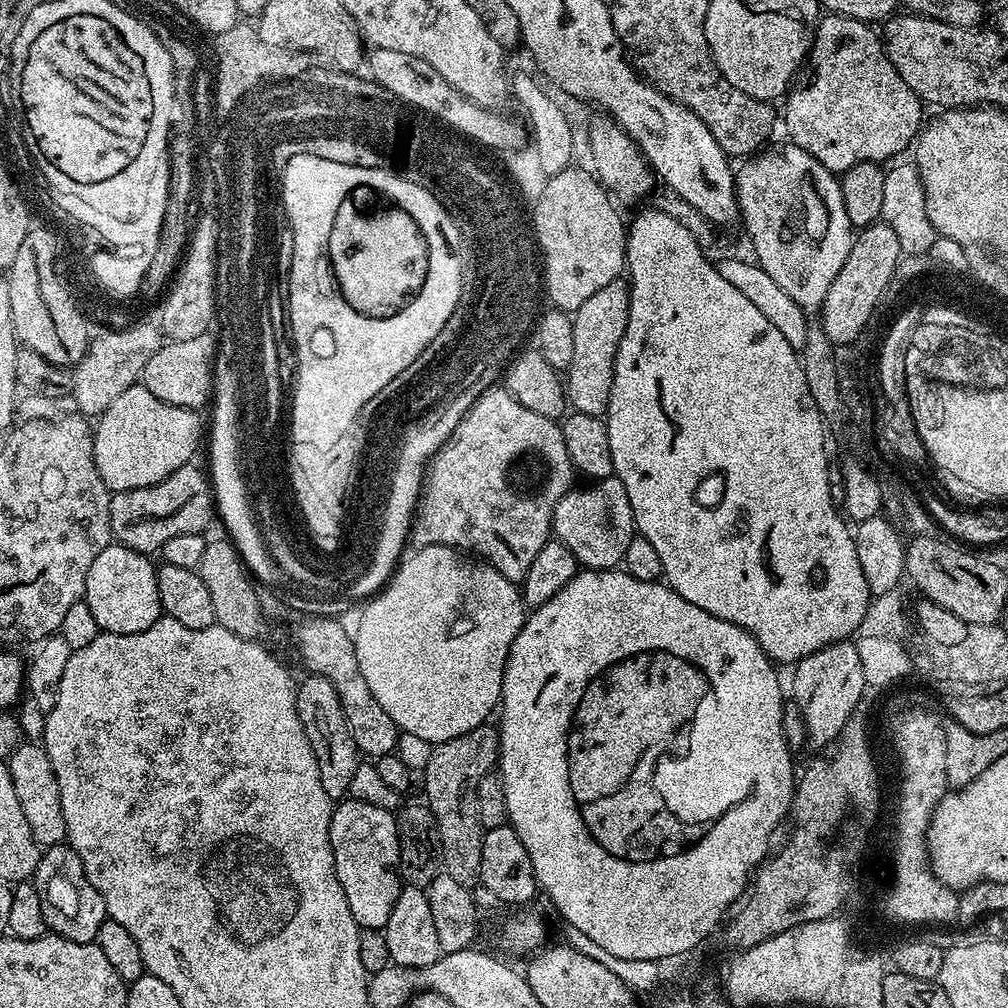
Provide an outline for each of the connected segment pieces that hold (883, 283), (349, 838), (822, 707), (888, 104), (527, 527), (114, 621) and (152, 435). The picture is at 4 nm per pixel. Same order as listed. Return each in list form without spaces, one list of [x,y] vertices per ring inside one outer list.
[[[877,222],[855,233],[850,254],[846,254],[846,262],[842,262],[842,270],[838,270],[838,278],[834,278],[818,313],[819,327],[834,346],[852,344],[863,334],[876,303],[883,298],[888,284],[893,283],[895,266],[901,255],[898,237],[886,223]]]
[[[351,798],[339,801],[332,809],[330,846],[334,850],[334,866],[338,874],[338,882],[342,882],[346,902],[350,902],[350,914],[354,914],[354,922],[360,925],[361,929],[384,929],[386,922],[390,922],[390,910],[394,910],[394,902],[398,902],[402,881],[398,868],[401,845],[396,819],[393,813],[382,810],[378,806],[370,806],[370,802],[358,802]]]
[[[851,639],[839,640],[836,644],[828,644],[822,650],[797,660],[791,672],[791,699],[804,715],[808,731],[807,743],[819,750],[835,738],[842,726],[846,725],[851,712],[865,699],[862,658],[858,658],[858,650]]]
[[[821,15],[808,59],[783,101],[782,124],[784,120],[784,128],[788,131],[787,139],[806,150],[806,154],[818,158],[818,162],[822,162],[826,170],[837,174],[843,174],[858,162],[891,161],[896,158],[891,156],[896,156],[907,148],[909,151],[919,136],[925,119],[922,101],[916,97],[914,90],[910,90],[910,86],[906,86],[906,82],[902,82],[902,74],[898,74],[894,62],[890,62],[886,54],[883,39],[878,35],[877,29],[875,32],[872,28],[875,27],[871,23],[849,16]]]
[[[504,392],[482,394],[469,406],[468,412],[457,422],[448,440],[433,453],[426,465],[426,475],[420,484],[419,499],[416,501],[415,515],[411,522],[411,543],[416,548],[441,544],[447,548],[457,549],[494,566],[494,570],[502,573],[507,580],[522,582],[526,578],[526,570],[530,570],[530,565],[534,563],[538,550],[542,550],[542,546],[546,546],[546,542],[553,535],[554,506],[558,506],[560,499],[573,487],[572,476],[574,476],[573,465],[563,442],[563,430],[557,421],[542,418],[542,414],[534,414],[534,410],[526,410],[526,406],[522,406],[522,402],[518,402],[510,394]]]
[[[115,542],[108,544],[106,550],[94,558],[86,574],[82,598],[90,606],[90,614],[94,614],[94,622],[98,622],[101,632],[138,634],[160,619],[157,565],[148,560],[151,559],[145,553]]]
[[[140,382],[130,385],[119,394],[99,415],[92,434],[96,469],[98,474],[102,474],[102,482],[106,482],[109,492],[125,492],[154,486],[162,482],[162,478],[174,474],[174,470],[193,463],[192,455],[200,444],[200,415],[199,411],[170,406],[162,402],[162,398],[154,398],[154,394],[150,394],[150,390],[146,390]]]

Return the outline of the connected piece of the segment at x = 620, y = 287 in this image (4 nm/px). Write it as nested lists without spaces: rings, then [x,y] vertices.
[[[623,279],[610,282],[610,286],[602,286],[602,290],[586,298],[571,317],[573,353],[566,371],[566,400],[582,414],[603,417],[608,411],[614,362],[628,321],[628,290]]]

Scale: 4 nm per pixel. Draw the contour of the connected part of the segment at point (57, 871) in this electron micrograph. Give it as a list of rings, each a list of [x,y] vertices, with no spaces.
[[[67,843],[45,847],[41,851],[40,861],[36,867],[34,883],[38,890],[38,898],[42,898],[44,920],[55,935],[64,936],[68,940],[82,942],[83,944],[91,944],[95,941],[98,930],[107,917],[108,911],[104,905],[102,894],[98,894],[98,890],[94,890],[94,886],[90,882],[90,878],[86,878],[82,858],[78,858],[78,854],[73,848],[68,847]]]

